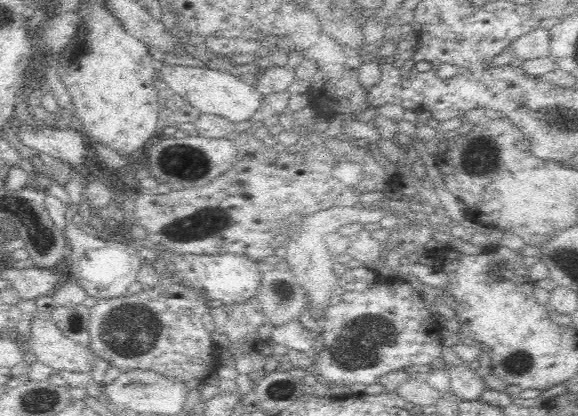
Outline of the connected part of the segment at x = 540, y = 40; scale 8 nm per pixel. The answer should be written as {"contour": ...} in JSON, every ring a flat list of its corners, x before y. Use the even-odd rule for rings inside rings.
{"contour":[[539,27,532,29,530,33,510,43,505,51,512,53,522,62,547,57,550,54,550,31]]}

